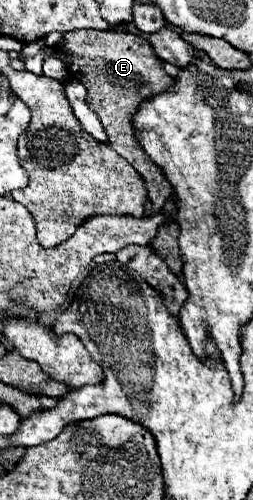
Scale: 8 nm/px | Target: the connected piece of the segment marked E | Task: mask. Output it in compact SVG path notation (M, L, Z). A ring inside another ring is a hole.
M96 29L70 31L62 33L62 41L58 43L58 47L72 53L68 73L72 79L80 81L88 89L88 105L100 117L108 133L110 147L114 147L116 153L124 157L144 179L144 185L152 199L150 215L160 213L164 203L172 197L174 189L166 175L162 173L162 169L154 161L150 161L142 145L138 145L132 133L130 117L134 115L134 109L138 109L138 105L146 101L146 97L154 97L162 93L162 89L170 89L174 79L164 71L152 45L144 37L128 31L96 31Z

